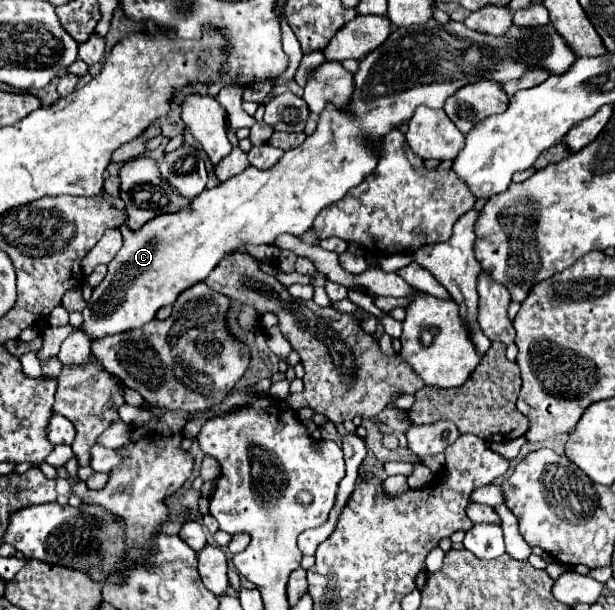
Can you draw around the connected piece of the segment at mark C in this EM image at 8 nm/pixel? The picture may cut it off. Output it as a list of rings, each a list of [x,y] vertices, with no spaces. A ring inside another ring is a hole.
[[[430,19],[424,25],[396,27],[390,37],[370,51],[366,57],[358,61],[358,71],[354,75],[354,93],[350,103],[340,109],[332,103],[320,113],[316,131],[304,139],[302,145],[284,153],[284,157],[270,169],[260,171],[256,167],[246,167],[242,173],[222,181],[214,189],[206,189],[200,197],[192,199],[192,205],[178,213],[164,213],[150,219],[142,229],[130,231],[122,225],[124,245],[118,255],[110,261],[108,273],[104,281],[94,287],[92,299],[82,309],[82,327],[80,331],[88,335],[92,341],[132,331],[154,319],[156,311],[164,305],[172,305],[178,299],[182,289],[204,281],[210,271],[226,257],[226,253],[238,249],[240,245],[272,245],[274,237],[282,233],[290,233],[302,237],[312,229],[314,217],[334,201],[340,201],[352,187],[360,185],[364,177],[368,177],[378,165],[380,147],[376,145],[386,133],[410,121],[414,109],[418,105],[434,105],[434,109],[442,109],[446,99],[452,97],[464,85],[492,79],[496,83],[506,83],[512,79],[520,79],[528,69],[542,67],[552,75],[562,75],[570,69],[570,65],[578,59],[578,55],[568,47],[568,43],[556,33],[552,23],[542,27],[518,27],[512,25],[502,37],[494,37],[488,33],[472,31],[462,21],[438,23]]]

